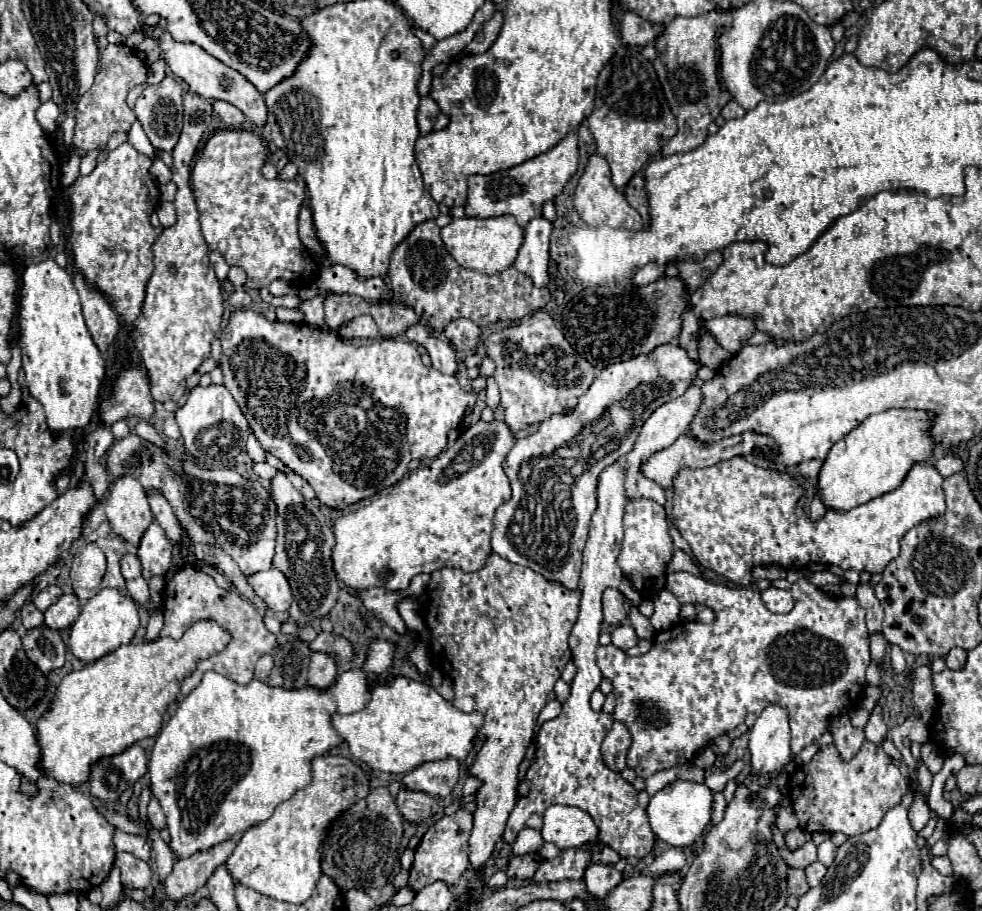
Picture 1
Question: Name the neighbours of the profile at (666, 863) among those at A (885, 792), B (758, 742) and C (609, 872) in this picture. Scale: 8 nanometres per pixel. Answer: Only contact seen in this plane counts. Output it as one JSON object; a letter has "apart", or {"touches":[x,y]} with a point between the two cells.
{"A":"apart","B":"apart","C":"apart"}

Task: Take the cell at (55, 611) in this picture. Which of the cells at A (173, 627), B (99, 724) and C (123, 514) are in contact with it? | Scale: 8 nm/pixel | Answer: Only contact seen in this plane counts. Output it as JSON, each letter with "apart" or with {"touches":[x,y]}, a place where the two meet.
{"A":"apart","B":"apart","C":"apart"}

